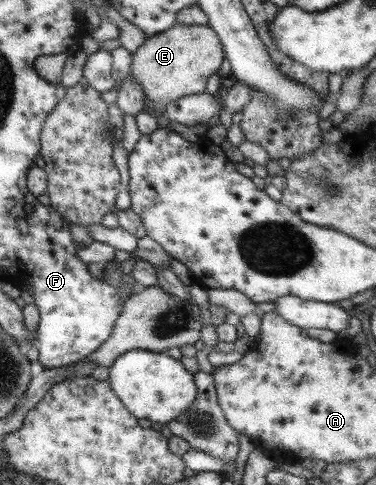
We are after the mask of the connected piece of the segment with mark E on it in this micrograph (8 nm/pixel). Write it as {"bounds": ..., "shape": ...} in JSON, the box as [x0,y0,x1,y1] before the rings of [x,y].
{"bounds":[127,23,223,108],"shape":[[[176,23],[139,45],[132,53],[127,77],[141,85],[148,105],[161,108],[179,98],[203,93],[205,81],[219,70],[223,57],[221,43],[211,27]]]}

